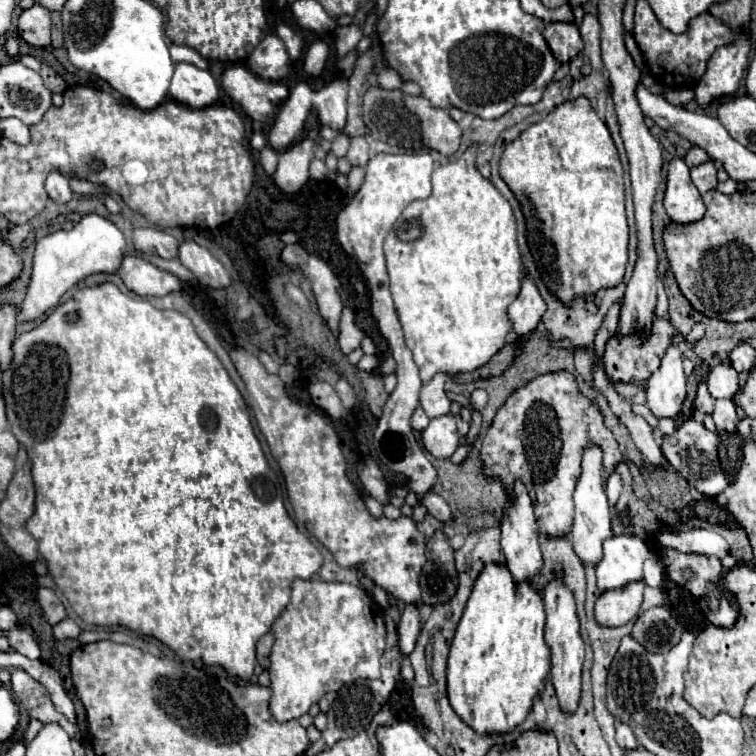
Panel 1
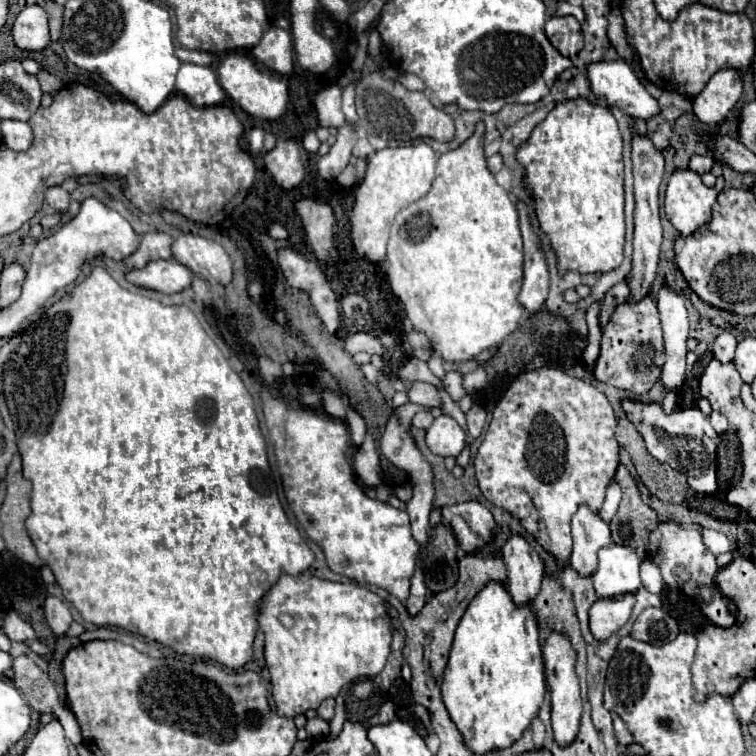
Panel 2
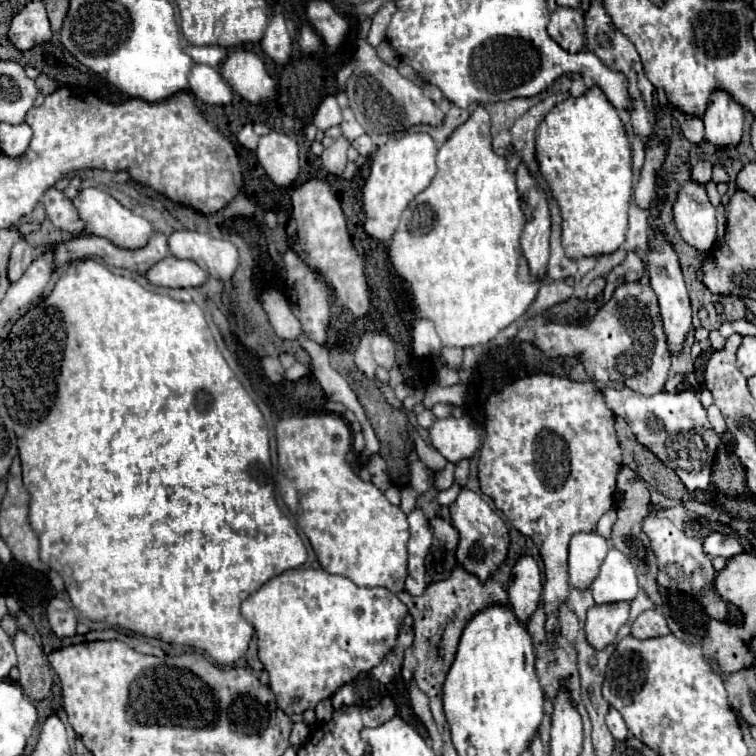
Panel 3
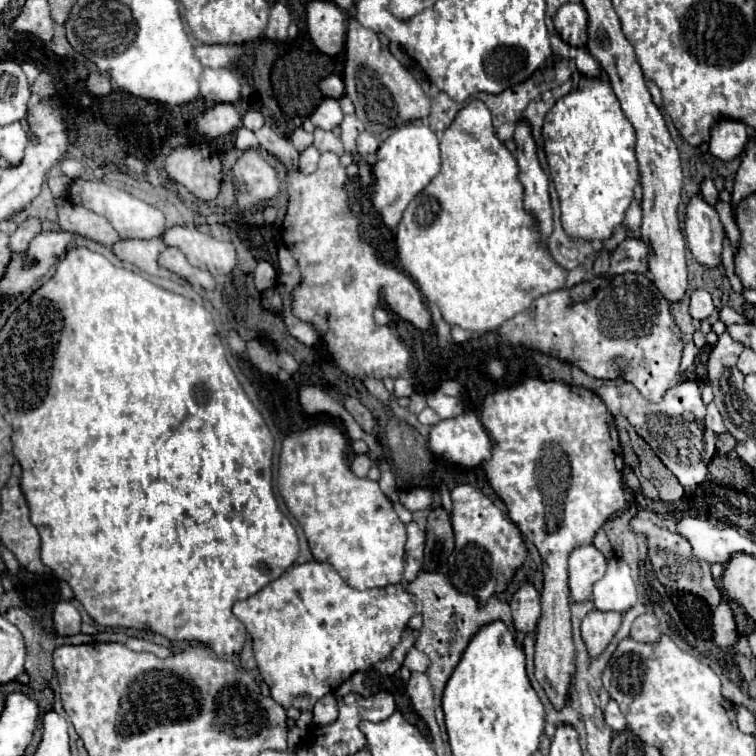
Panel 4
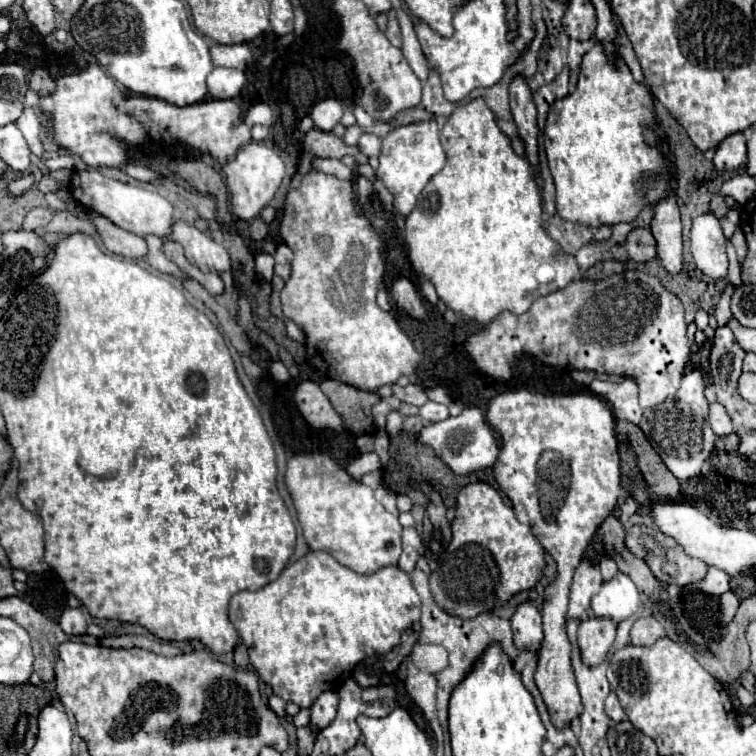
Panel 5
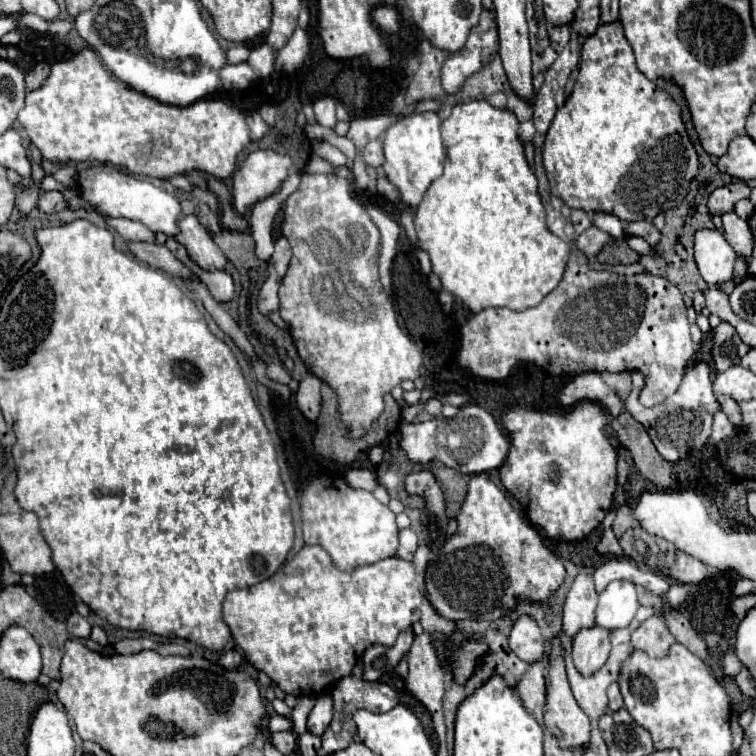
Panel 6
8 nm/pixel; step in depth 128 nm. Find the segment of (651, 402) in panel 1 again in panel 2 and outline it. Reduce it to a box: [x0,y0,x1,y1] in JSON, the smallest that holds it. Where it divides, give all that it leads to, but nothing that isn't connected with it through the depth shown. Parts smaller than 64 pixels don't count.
[656,284,688,392]

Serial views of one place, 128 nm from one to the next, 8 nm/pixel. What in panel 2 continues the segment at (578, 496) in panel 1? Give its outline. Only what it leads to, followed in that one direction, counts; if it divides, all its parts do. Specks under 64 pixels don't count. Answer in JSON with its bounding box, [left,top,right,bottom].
[570,506,612,576]

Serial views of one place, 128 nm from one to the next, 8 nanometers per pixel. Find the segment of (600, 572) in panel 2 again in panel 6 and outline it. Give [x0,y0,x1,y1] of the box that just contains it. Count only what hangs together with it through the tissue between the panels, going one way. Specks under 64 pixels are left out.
[596,582,638,630]

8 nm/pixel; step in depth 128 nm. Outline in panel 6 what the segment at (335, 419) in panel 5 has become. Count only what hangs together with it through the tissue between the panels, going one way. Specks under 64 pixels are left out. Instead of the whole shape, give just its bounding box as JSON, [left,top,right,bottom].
[296,374,320,420]

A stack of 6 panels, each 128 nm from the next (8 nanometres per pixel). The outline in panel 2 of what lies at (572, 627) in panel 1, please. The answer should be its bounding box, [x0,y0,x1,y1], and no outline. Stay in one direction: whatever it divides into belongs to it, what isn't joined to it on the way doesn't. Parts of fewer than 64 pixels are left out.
[544,632,582,748]

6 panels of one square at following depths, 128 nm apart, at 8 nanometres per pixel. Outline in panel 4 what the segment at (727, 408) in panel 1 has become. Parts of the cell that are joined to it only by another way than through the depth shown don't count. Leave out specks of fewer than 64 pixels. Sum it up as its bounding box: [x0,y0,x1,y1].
[704,402,726,434]

